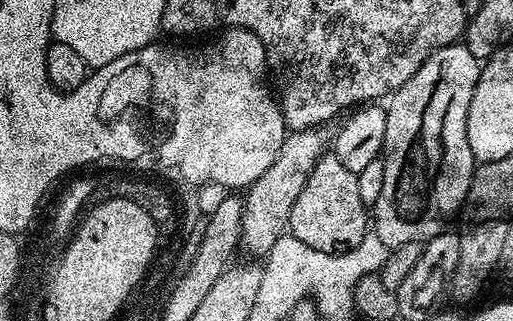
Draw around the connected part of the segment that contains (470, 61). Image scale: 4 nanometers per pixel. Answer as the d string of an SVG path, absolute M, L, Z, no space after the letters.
M455 43L446 45L443 49L438 49L430 58L420 67L420 71L416 71L416 75L412 75L412 79L408 79L408 83L404 83L399 89L395 89L389 94L388 102L385 106L386 110L386 126L384 127L384 147L382 148L382 162L384 163L384 187L380 190L380 199L376 199L376 203L372 207L372 231L386 245L387 250L400 247L404 243L423 243L430 241L436 235L440 235L449 225L450 220L455 220L456 215L461 214L462 206L466 204L466 196L470 190L470 184L474 178L476 162L472 155L472 147L468 147L468 107L472 104L472 91L476 91L476 83L482 74L483 62L476 55L472 55L472 51L468 51L468 47L464 43Z

